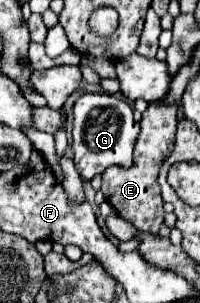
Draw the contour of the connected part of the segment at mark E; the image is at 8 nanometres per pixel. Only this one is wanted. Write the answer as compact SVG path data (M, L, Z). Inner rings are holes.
M153 103L147 107L141 119L141 133L135 145L135 157L131 169L107 169L103 173L103 195L111 203L111 207L127 221L131 221L137 229L157 233L159 225L165 219L163 211L163 199L157 185L157 175L161 169L161 163L169 157L175 141L177 131L177 103Z

